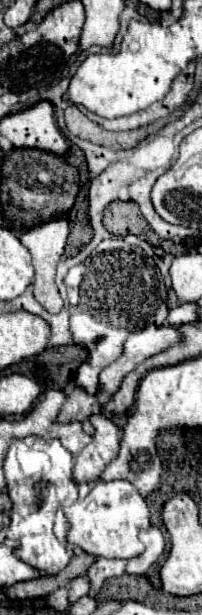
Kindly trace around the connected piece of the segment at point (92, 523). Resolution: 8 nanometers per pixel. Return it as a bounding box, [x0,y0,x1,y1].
[63,481,149,559]

